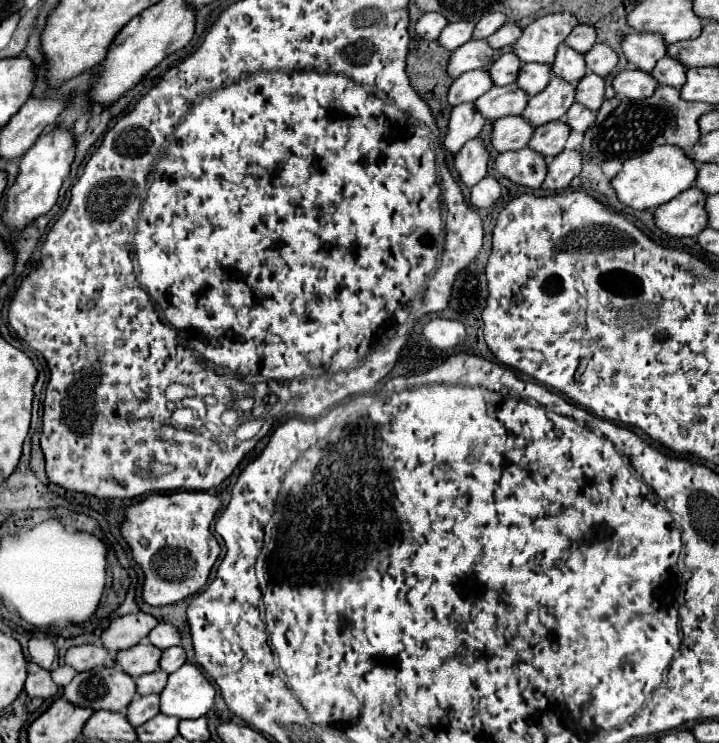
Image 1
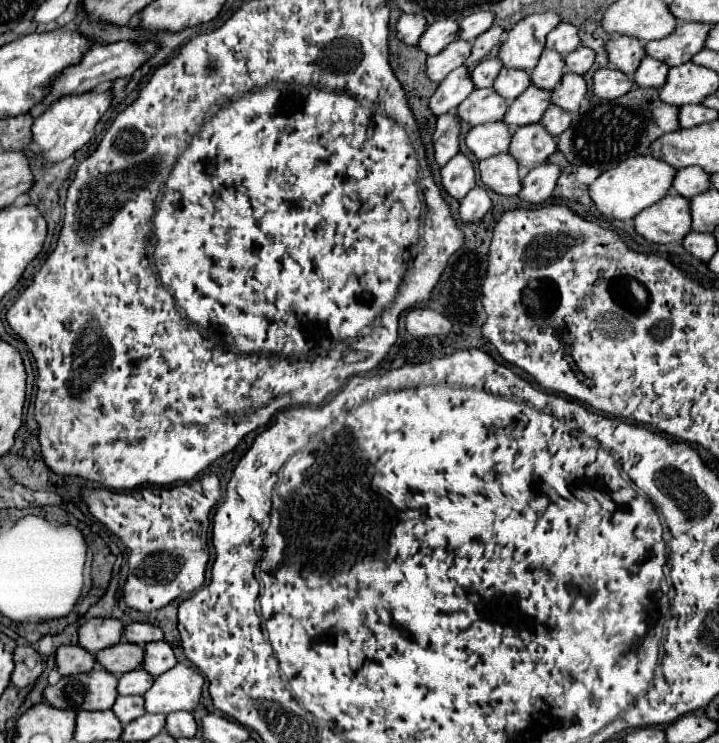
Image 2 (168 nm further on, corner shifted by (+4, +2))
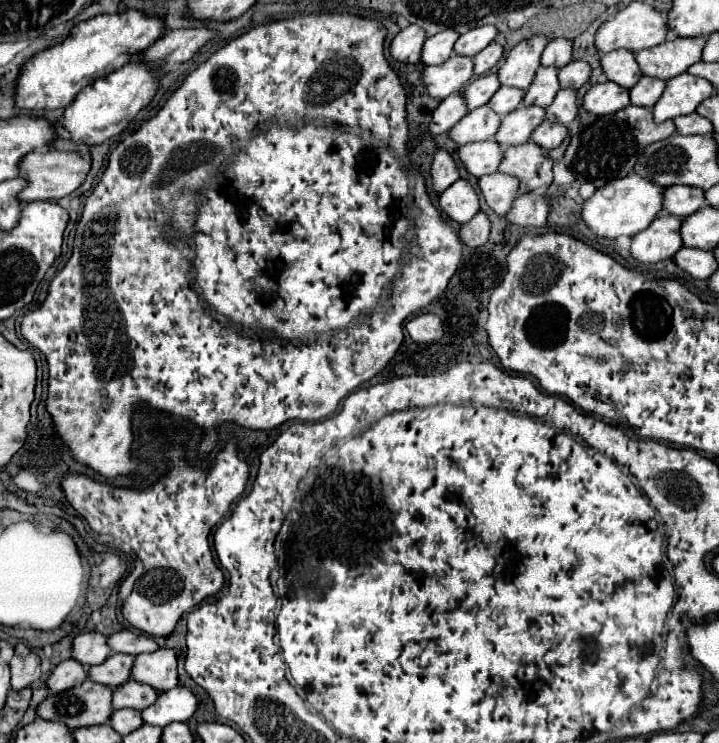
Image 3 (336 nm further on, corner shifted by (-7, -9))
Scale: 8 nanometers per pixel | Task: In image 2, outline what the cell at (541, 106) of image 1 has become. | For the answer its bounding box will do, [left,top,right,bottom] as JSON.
[502,85,550,129]

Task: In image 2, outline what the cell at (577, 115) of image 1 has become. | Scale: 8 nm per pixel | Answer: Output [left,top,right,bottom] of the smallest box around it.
[540,105,572,137]

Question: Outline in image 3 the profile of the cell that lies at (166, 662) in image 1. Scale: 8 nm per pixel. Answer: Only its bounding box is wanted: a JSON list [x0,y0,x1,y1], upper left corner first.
[133,646,179,692]

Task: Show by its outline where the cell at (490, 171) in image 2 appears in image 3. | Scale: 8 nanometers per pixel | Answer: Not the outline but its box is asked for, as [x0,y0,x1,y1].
[479,172,519,214]

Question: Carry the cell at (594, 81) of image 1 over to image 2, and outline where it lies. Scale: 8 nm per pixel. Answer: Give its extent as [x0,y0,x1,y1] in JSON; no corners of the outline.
[550,73,588,113]

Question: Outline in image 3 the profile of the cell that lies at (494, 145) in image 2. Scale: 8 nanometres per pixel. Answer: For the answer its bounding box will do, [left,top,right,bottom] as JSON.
[459,140,503,178]

